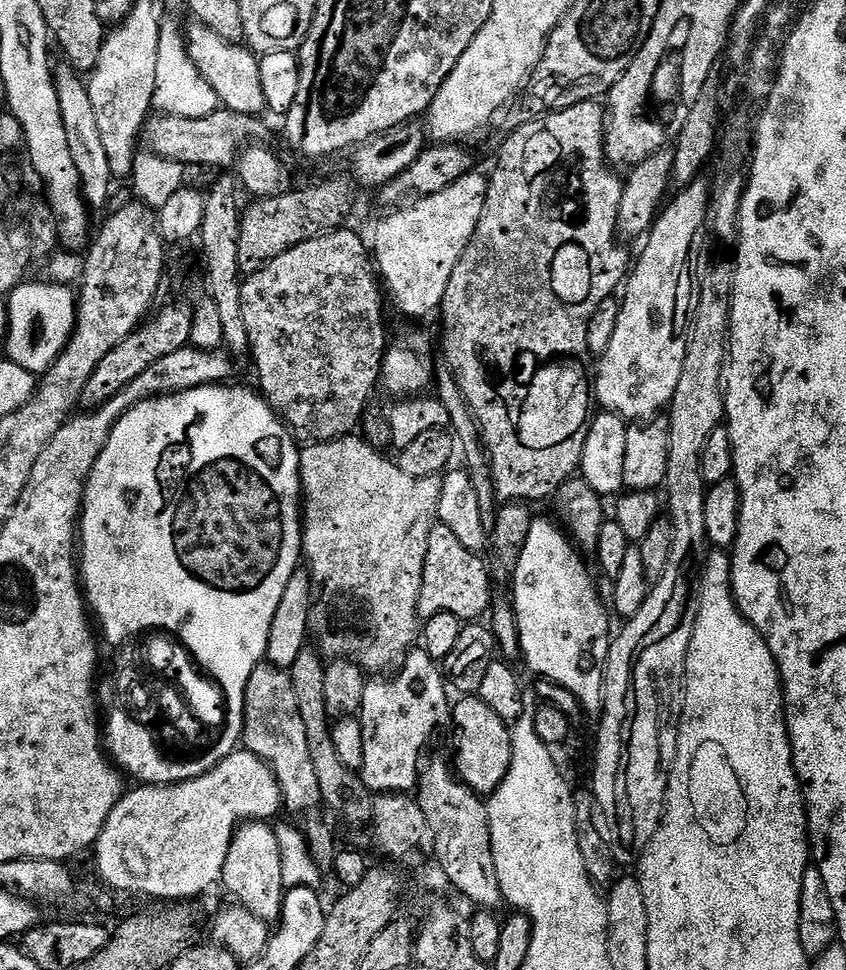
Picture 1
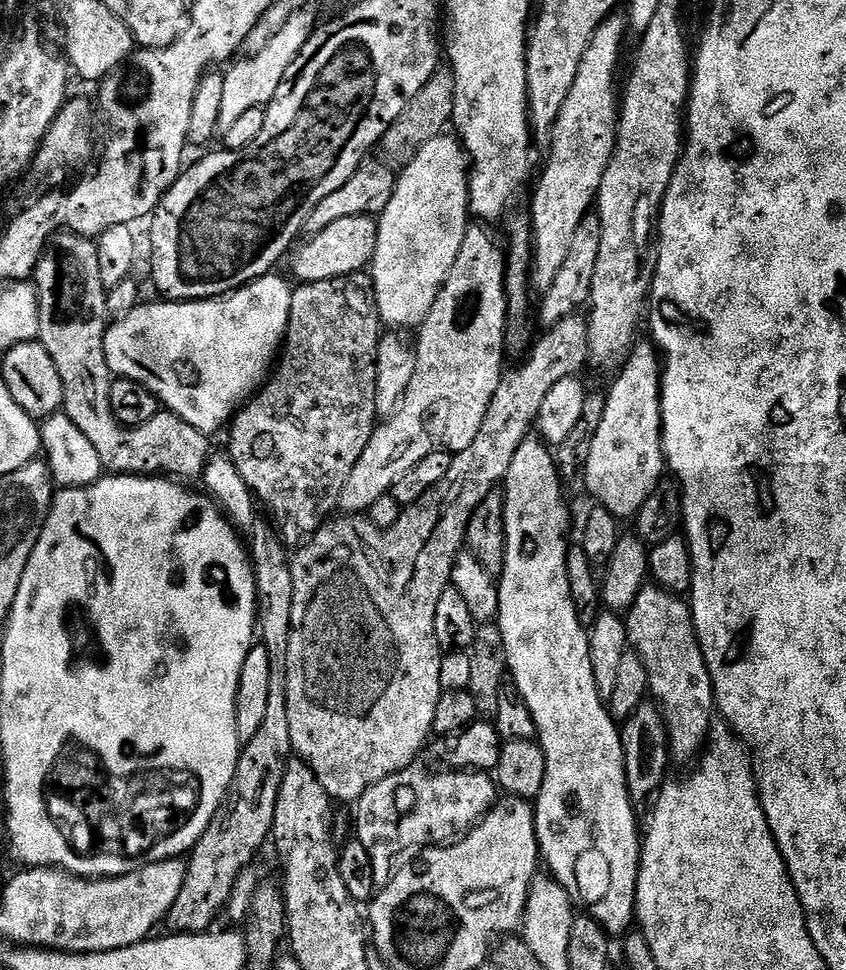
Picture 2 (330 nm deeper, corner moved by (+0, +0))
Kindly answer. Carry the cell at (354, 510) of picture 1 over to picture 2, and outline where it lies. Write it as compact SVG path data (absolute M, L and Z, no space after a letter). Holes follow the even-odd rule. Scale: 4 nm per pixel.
M577 314L562 318L553 328L543 333L545 336L531 345L530 351L523 357L524 365L517 372L505 371L498 382L498 390L494 390L494 398L490 402L490 410L486 410L486 418L482 418L482 430L478 430L478 438L466 446L466 450L455 453L452 465L446 478L438 482L418 502L407 505L401 511L398 522L389 528L374 526L371 520L360 514L340 514L329 519L318 529L312 539L299 545L291 557L292 573L294 574L294 607L290 613L290 654L286 654L286 707L290 717L290 742L293 753L304 760L318 774L318 782L328 791L333 801L349 800L355 802L370 790L382 778L390 778L390 774L401 772L417 763L420 751L424 748L428 736L433 735L434 710L438 707L438 698L441 694L440 679L442 678L442 650L438 646L438 634L434 634L434 614L438 610L438 598L442 598L442 590L446 590L452 583L452 571L456 565L456 556L466 544L468 523L474 510L486 499L491 492L497 491L503 485L506 474L510 470L510 462L514 462L514 454L518 454L518 446L530 435L536 423L538 414L542 410L542 402L546 394L562 378L580 376L583 368L590 364L588 354L588 321L583 315Z

